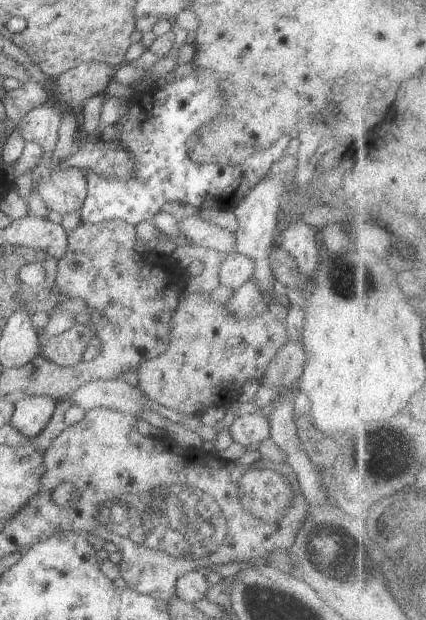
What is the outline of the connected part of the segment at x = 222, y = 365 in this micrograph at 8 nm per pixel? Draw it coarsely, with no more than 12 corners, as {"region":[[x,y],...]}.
{"region":[[204,293],[137,368],[154,404],[199,416],[249,401],[290,304],[250,320]]}

